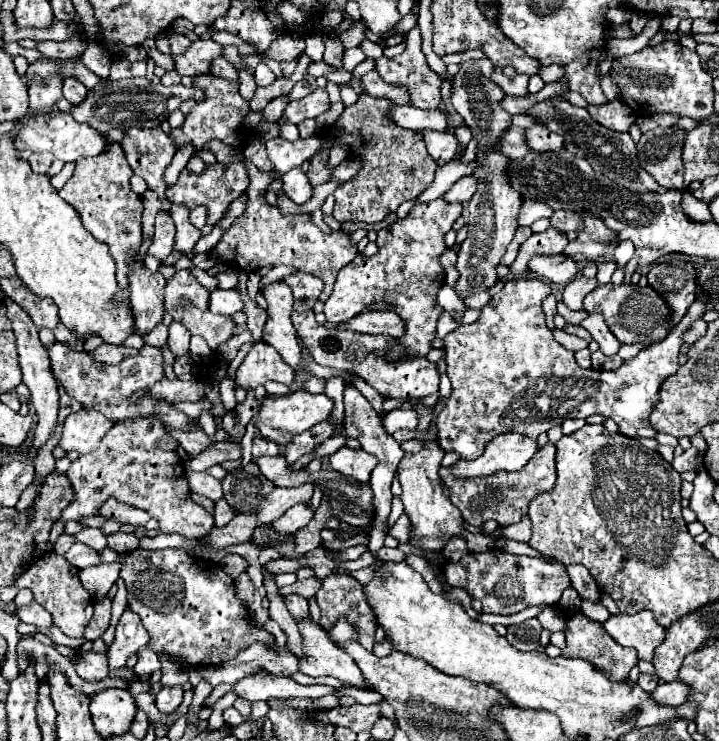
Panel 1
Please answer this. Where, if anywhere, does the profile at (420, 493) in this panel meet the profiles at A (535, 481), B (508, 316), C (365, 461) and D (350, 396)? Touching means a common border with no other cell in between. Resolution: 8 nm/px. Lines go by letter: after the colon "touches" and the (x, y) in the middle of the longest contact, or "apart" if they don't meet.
A: touches (457, 508)
B: touches (440, 445)
C: apart
D: touches (399, 462)

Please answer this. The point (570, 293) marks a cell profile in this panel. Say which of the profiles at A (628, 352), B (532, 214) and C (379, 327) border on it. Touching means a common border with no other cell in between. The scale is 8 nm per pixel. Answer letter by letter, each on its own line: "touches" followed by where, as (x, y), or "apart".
A: apart
B: apart
C: apart

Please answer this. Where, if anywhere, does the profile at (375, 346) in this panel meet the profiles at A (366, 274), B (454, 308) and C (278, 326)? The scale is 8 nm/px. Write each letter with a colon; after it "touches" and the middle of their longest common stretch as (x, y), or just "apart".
A: touches (413, 352)
B: apart
C: touches (295, 331)

